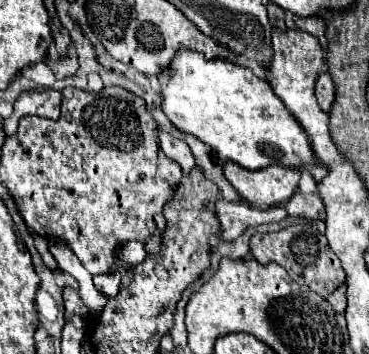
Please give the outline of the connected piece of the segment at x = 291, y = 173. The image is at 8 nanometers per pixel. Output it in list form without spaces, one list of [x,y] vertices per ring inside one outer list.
[[[233,161],[223,167],[225,177],[237,189],[237,193],[251,205],[275,207],[293,197],[299,183],[299,169],[287,169],[271,165],[267,169],[249,171]]]

